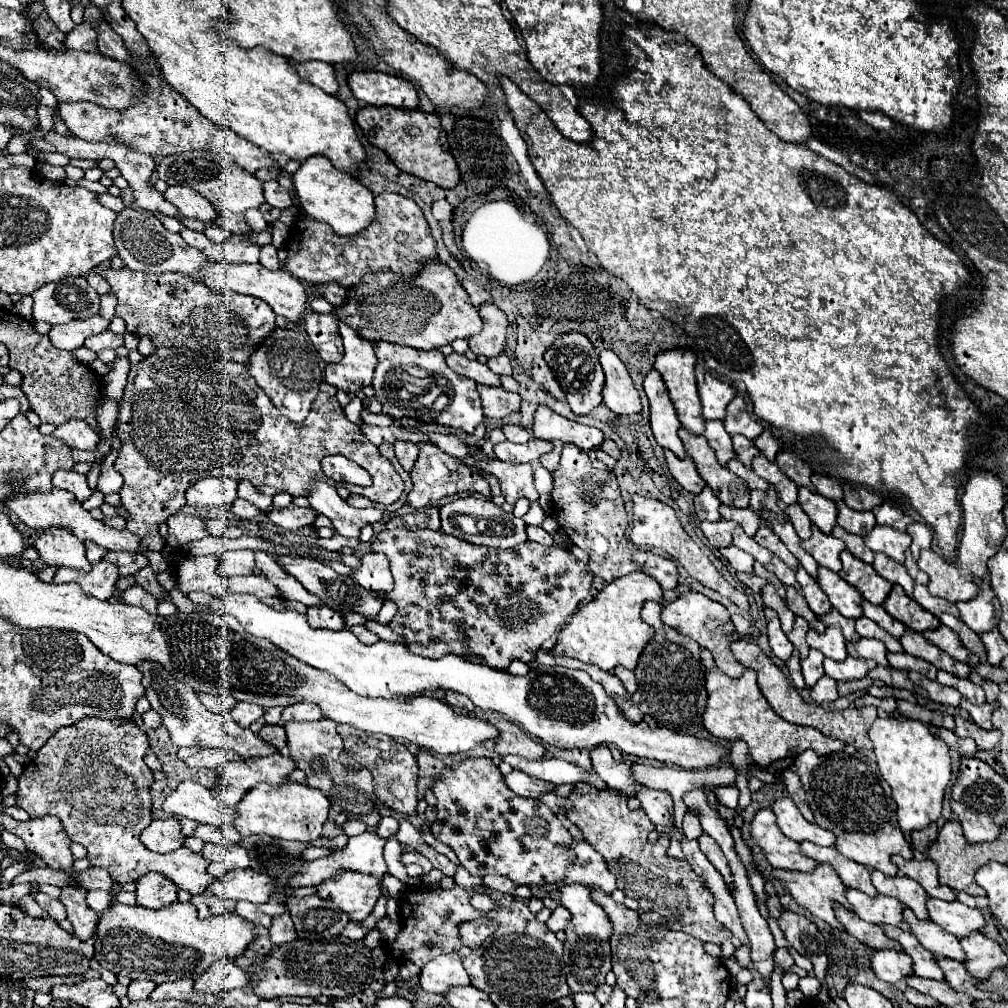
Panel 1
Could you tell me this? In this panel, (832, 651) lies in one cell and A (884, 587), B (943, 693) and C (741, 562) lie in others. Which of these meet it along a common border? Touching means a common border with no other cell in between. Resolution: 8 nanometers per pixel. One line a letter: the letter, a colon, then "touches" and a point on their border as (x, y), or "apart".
A: apart
B: apart
C: apart

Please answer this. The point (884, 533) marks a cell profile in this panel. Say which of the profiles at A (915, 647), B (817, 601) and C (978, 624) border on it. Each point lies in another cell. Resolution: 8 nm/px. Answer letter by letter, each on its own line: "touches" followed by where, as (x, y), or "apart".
A: apart
B: apart
C: apart

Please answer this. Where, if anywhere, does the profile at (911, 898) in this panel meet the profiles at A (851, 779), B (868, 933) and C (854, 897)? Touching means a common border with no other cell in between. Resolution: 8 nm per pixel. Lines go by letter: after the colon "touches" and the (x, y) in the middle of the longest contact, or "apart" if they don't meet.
A: touches (884, 873)
B: apart
C: touches (893, 897)

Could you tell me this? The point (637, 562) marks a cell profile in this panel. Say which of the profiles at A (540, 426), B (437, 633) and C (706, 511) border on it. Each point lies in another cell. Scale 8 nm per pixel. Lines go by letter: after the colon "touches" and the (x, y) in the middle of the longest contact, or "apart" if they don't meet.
A: touches (576, 446)
B: touches (590, 569)
C: apart

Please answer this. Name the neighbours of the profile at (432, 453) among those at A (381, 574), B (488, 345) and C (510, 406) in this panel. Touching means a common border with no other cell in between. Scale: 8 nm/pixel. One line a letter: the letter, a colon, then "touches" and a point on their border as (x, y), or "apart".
A: apart
B: apart
C: apart

